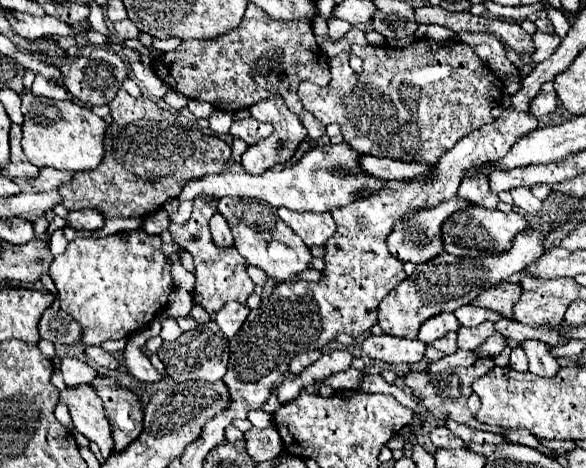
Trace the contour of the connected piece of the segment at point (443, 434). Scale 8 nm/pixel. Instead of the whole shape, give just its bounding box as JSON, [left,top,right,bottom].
[431,426,465,448]

